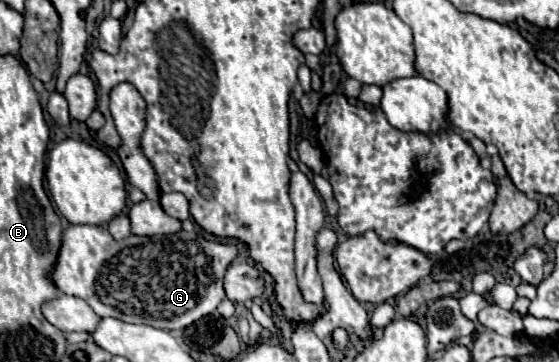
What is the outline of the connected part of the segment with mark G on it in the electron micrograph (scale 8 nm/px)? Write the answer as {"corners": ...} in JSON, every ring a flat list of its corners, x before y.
{"corners":[[68,225,62,233,62,245,50,271,52,283,66,295,84,299,98,317,114,317,126,323,144,323,158,329,184,329,190,323,216,311,226,299,224,275,228,265,238,259,238,247,232,243,208,241,198,233,178,231,174,235,138,237,130,235,116,241,106,227]]}

